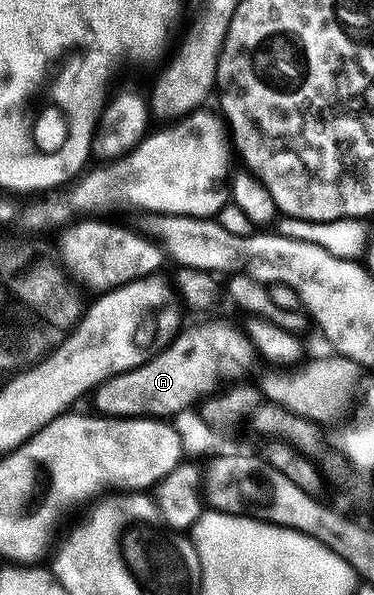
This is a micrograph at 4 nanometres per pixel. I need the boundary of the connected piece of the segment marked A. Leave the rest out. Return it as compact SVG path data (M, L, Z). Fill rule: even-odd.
M201 322L198 326L182 329L177 337L163 350L157 351L152 358L145 361L142 366L136 366L134 370L128 370L122 374L111 376L105 382L100 382L97 389L92 391L92 409L98 415L106 418L160 418L172 419L172 414L181 414L189 405L200 403L207 395L210 395L221 383L225 376L229 380L237 380L253 366L255 350L250 341L240 329L232 330L221 322Z

